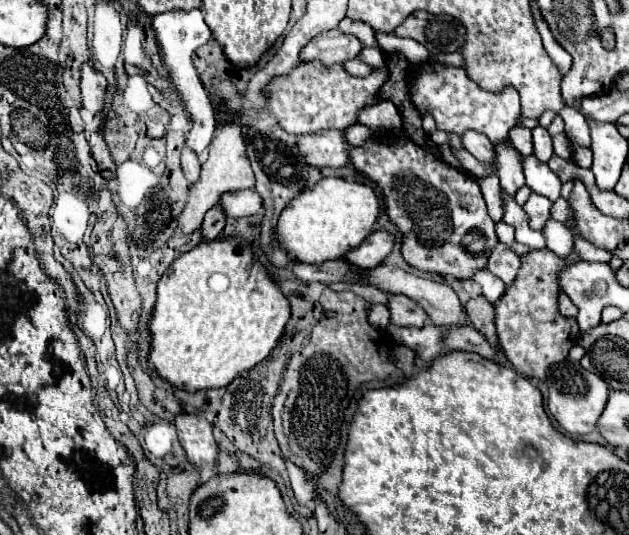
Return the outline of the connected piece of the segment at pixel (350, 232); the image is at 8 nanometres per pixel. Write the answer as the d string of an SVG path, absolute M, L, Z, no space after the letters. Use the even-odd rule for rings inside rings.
M322 178L312 188L292 198L282 210L278 220L278 242L298 262L320 264L336 260L356 248L372 232L378 212L378 198L370 186L346 182L342 178Z

